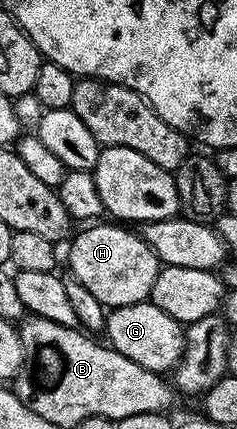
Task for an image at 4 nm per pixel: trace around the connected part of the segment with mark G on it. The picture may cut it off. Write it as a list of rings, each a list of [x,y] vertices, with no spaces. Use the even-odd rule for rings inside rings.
[[[151,300],[111,307],[104,319],[103,333],[108,334],[106,342],[112,349],[122,352],[126,360],[134,360],[134,364],[142,364],[142,368],[155,374],[167,375],[175,371],[184,355],[185,327],[178,320],[174,320],[174,316],[162,312],[162,308],[158,308],[158,304]]]

